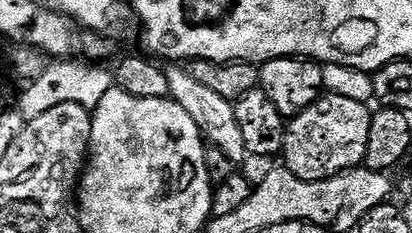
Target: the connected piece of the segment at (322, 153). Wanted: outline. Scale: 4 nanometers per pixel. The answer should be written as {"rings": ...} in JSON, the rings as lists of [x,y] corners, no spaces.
{"rings":[[[325,93],[317,98],[316,103],[310,108],[306,108],[287,123],[282,151],[283,165],[290,172],[294,172],[294,176],[307,182],[333,178],[335,174],[341,174],[343,170],[357,169],[363,163],[366,156],[366,144],[370,140],[370,120],[373,111],[368,109],[369,107],[365,103],[358,100],[346,100],[346,96]]]}

